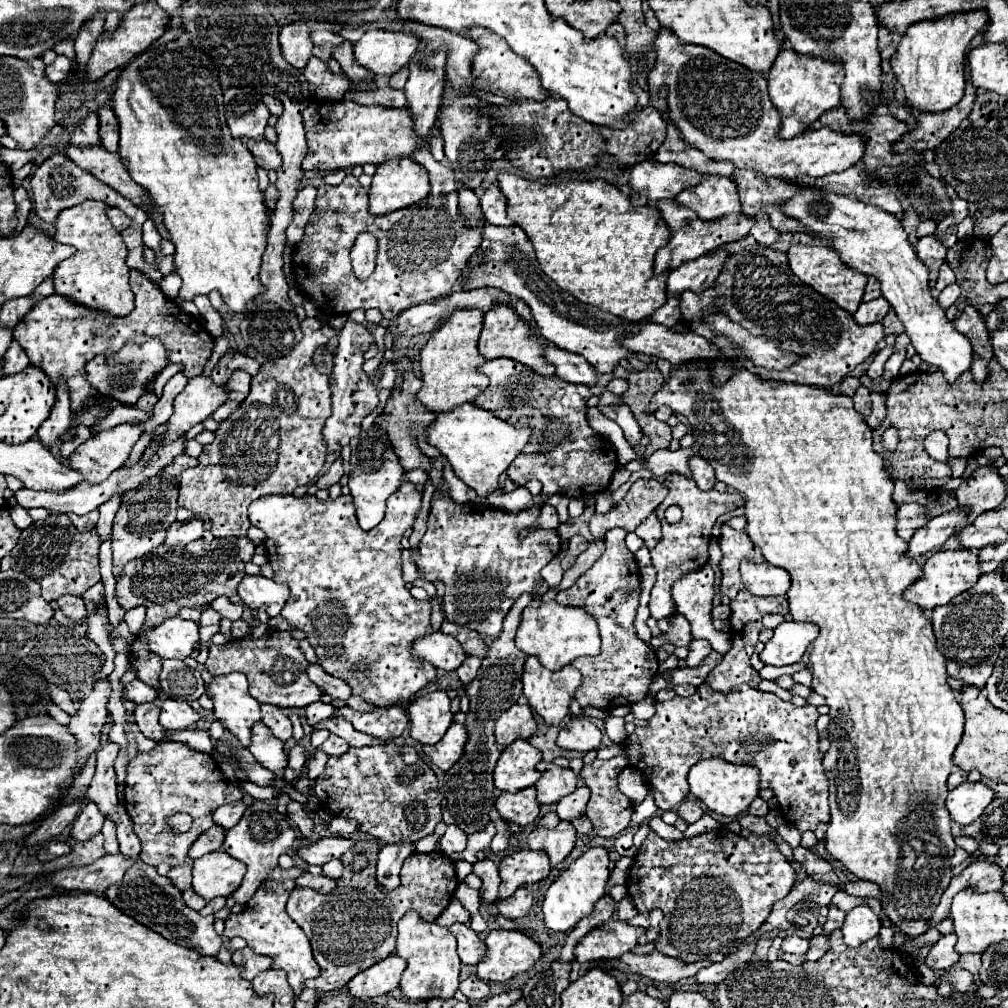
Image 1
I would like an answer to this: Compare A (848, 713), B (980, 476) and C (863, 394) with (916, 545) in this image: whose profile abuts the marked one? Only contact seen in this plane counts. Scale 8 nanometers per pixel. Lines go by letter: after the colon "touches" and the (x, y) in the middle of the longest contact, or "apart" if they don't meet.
A: touches (909, 556)
B: touches (967, 512)
C: apart

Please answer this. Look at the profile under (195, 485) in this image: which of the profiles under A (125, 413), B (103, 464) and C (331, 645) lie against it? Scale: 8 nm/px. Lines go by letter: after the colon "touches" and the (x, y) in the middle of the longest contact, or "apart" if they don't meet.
A: apart
B: apart
C: touches (262, 497)

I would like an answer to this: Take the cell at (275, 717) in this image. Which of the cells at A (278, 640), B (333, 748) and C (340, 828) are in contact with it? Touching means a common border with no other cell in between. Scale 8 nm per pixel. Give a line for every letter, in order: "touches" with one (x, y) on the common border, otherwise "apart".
A: touches (272, 704)
B: apart
C: apart

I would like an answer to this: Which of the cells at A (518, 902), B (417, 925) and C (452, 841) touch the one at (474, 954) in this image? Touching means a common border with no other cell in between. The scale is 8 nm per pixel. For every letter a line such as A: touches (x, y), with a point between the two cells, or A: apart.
A: apart
B: touches (456, 943)
C: apart

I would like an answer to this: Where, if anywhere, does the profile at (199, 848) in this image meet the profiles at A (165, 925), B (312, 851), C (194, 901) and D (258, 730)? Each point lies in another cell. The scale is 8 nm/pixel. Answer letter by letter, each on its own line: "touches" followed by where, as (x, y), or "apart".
A: apart
B: apart
C: apart
D: apart

